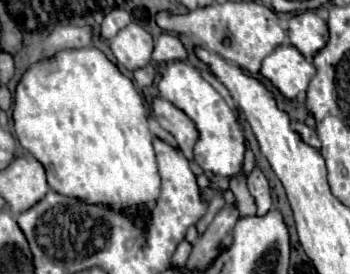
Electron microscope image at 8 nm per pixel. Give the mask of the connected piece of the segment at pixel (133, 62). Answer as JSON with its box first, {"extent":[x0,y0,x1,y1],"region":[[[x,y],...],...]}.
{"extent":[110,24,154,72],"region":[[[128,24],[110,40],[112,54],[116,56],[118,64],[126,66],[130,72],[148,66],[154,50],[154,40],[150,32],[146,32],[138,24]]]}

